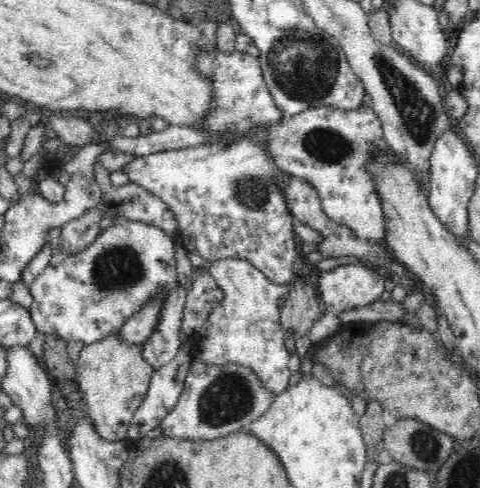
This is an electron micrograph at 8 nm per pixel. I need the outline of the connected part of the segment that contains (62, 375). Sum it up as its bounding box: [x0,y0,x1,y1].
[37,335,74,382]

